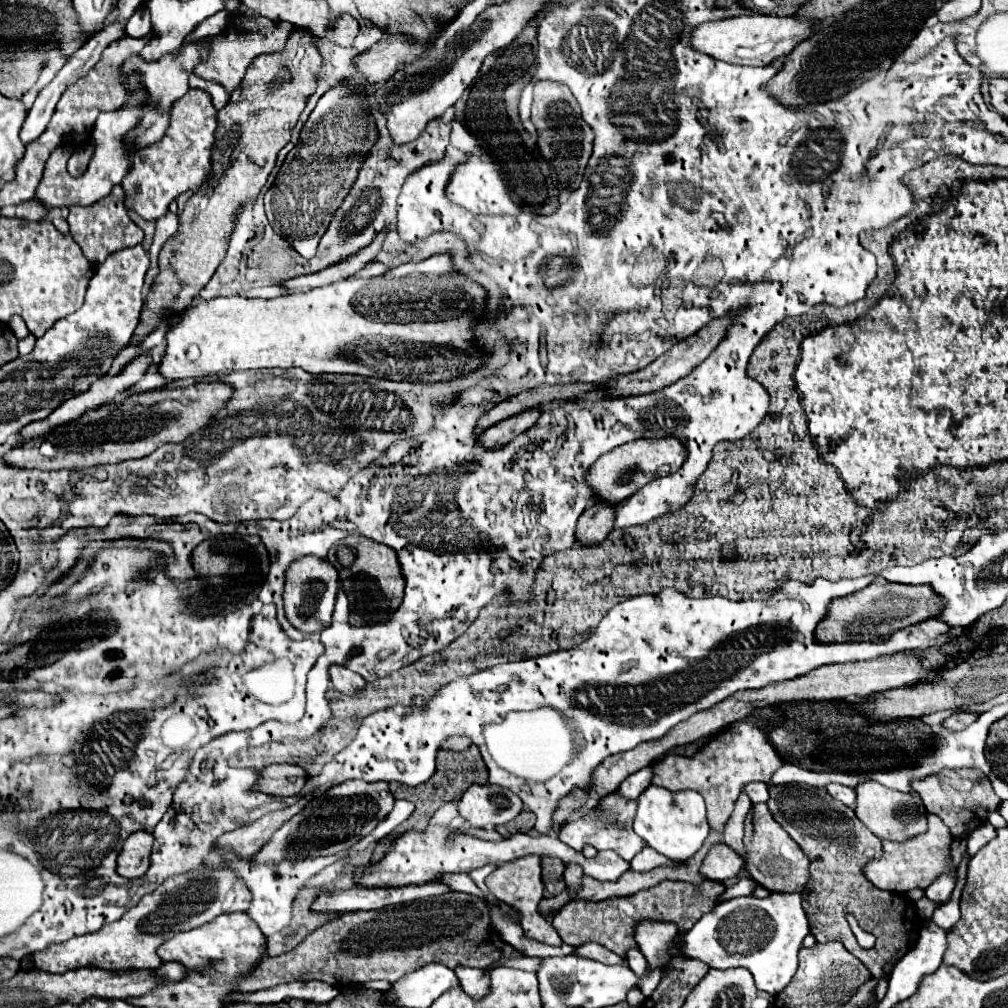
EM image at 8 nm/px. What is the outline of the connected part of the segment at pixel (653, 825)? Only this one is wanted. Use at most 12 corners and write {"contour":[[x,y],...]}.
{"contour":[[649,786],[633,830],[669,860],[691,858],[709,824],[699,792]]}

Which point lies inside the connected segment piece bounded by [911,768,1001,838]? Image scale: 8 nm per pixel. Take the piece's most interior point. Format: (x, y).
(962, 810)

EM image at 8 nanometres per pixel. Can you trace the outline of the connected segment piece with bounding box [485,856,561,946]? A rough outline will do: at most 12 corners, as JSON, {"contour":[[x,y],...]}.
{"contour":[[539,856],[497,866],[485,884],[515,908],[529,938],[559,946],[537,912],[545,888]]}

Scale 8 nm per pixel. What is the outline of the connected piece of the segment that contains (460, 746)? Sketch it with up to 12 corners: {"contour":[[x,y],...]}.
{"contour":[[447,738],[441,750],[465,750],[471,746],[471,738]]}

